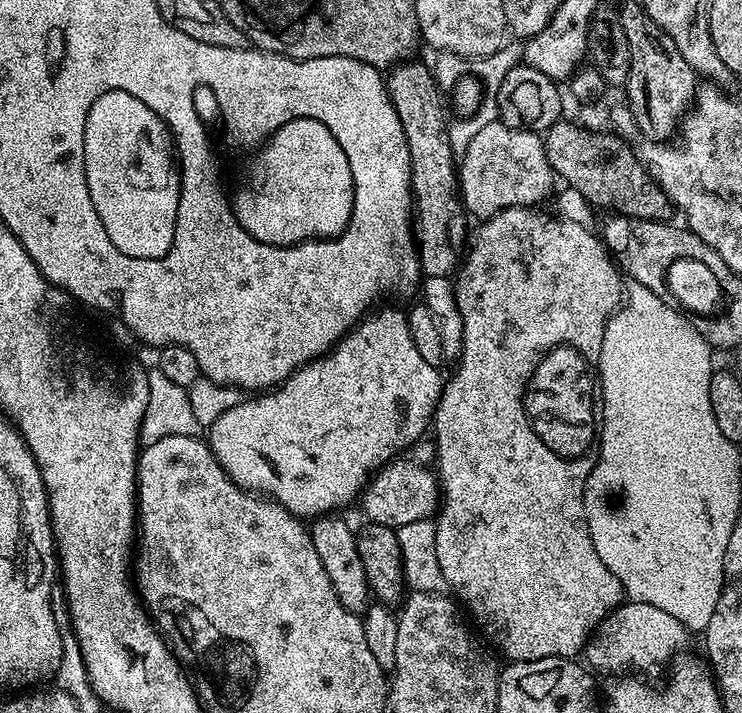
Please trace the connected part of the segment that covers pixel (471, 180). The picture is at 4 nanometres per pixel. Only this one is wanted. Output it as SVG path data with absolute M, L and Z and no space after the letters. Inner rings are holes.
M499 122L479 130L458 160L460 198L469 217L483 222L503 208L530 208L551 197L554 173L547 161L541 133L511 128Z

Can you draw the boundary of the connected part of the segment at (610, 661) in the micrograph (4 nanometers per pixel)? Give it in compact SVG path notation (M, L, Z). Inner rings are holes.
M628 600L621 602L606 619L594 629L588 637L586 645L586 664L589 669L600 672L616 672L612 674L644 674L640 672L656 672L660 667L671 665L677 656L685 651L684 643L690 639L688 629L678 622L678 618L673 618L666 614L666 610L658 610L658 606L650 606L646 602Z

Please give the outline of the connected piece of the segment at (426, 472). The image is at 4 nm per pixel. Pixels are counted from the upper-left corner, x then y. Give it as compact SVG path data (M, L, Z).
M393 458L373 475L368 481L362 495L359 497L359 507L364 507L364 512L369 521L382 526L397 529L408 525L409 522L430 520L437 515L442 503L440 481L437 473L431 467L423 468L412 460Z

